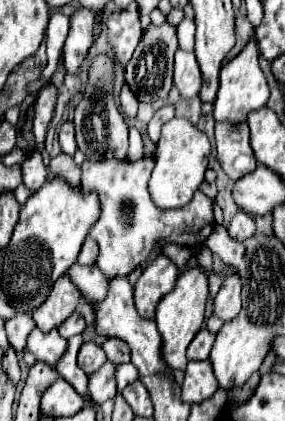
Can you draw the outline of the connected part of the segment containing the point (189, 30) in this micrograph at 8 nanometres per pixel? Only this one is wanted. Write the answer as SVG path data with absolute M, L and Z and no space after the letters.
M183 17L181 23L177 25L177 37L179 37L179 47L185 51L195 49L195 23L189 17Z

